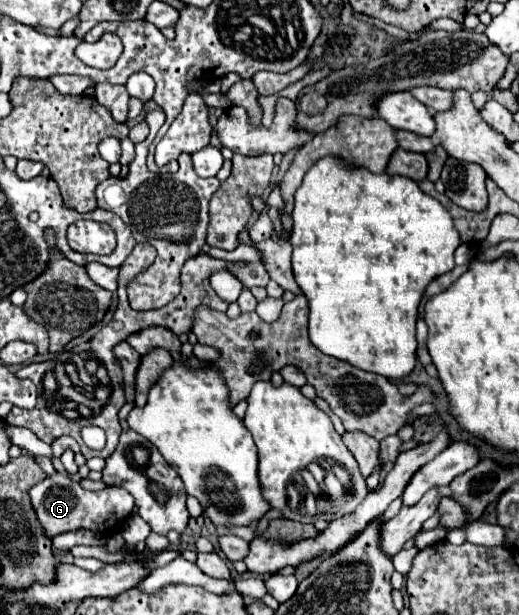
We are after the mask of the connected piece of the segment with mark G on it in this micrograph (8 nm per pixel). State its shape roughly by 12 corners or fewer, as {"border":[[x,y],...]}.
{"border":[[54,473],[30,489],[48,537],[116,531],[134,509],[126,489],[86,491]]}

